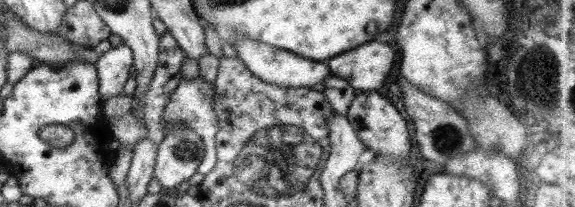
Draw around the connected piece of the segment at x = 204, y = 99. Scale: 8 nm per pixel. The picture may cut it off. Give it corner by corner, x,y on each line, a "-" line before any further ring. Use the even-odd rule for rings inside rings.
200,77
194,80
185,80
182,78
179,80
179,84
175,86
175,90
169,94
163,110
161,110
161,133
167,135
173,125
179,125
183,123
185,127
189,127
197,137
200,137
204,144
204,156
197,166
196,172
199,175
207,175
214,163
216,162
216,149
215,149
215,133
217,133
217,116
215,116
215,110
213,110
213,92
214,86
207,84

